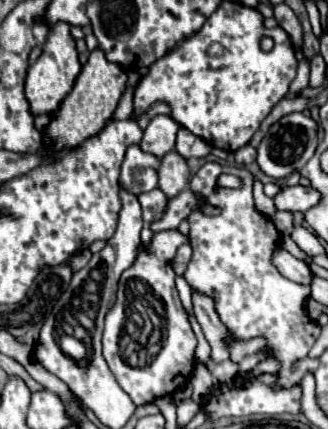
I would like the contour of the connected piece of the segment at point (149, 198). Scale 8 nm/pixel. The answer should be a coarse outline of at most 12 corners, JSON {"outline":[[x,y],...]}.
{"outline":[[160,188],[140,194],[144,220],[154,220],[152,208],[162,210],[166,196]]}

